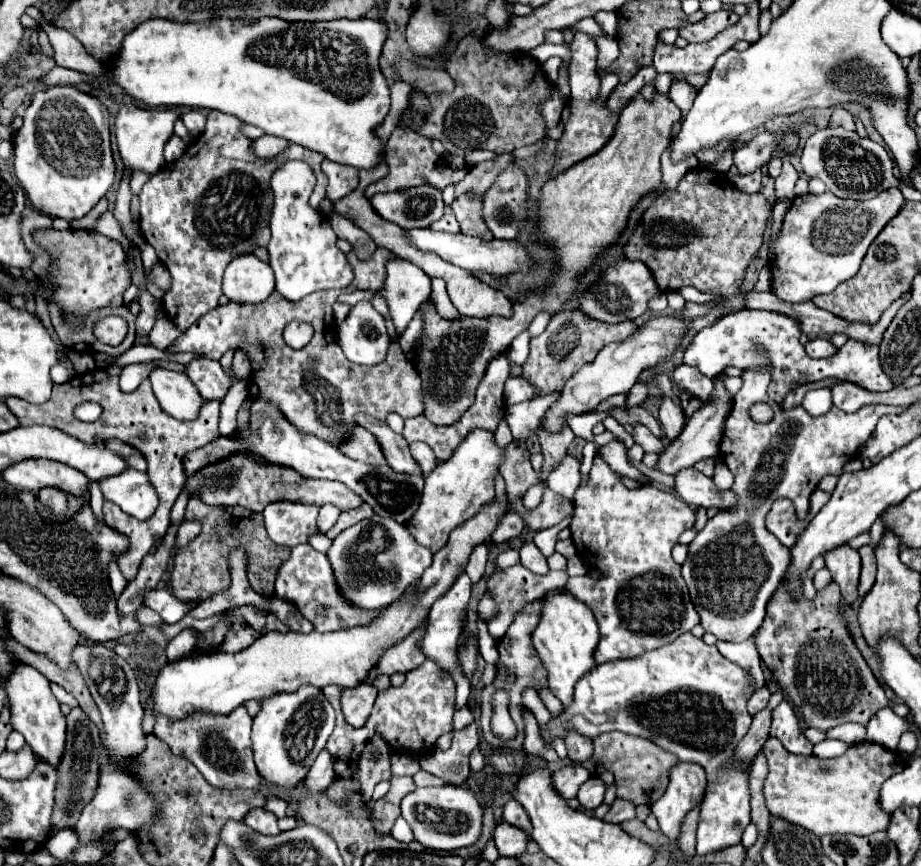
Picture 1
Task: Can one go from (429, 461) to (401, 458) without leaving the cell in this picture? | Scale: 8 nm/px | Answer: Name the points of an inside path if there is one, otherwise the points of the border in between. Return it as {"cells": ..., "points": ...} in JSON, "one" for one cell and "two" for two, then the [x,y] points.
{"cells":"two","points":[[409,445],[410,452],[412,453],[412,456],[418,461],[418,464],[420,465],[420,468],[422,469],[424,476]]}

